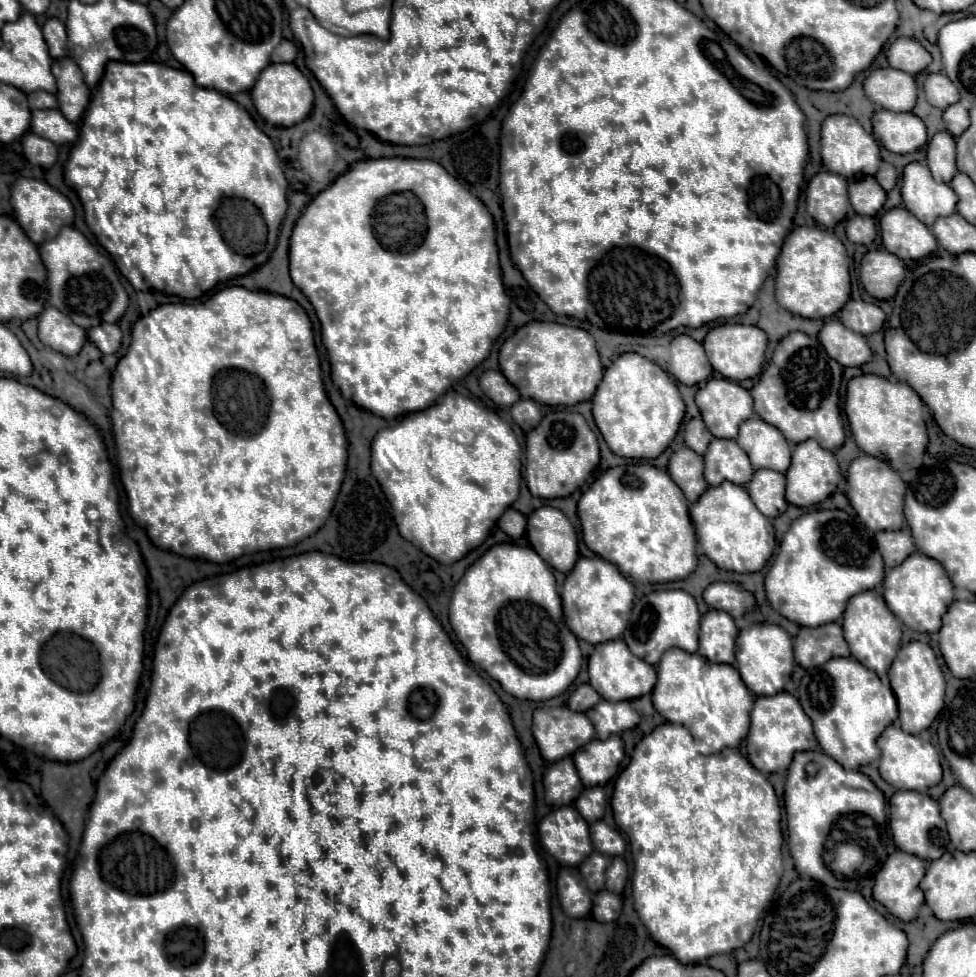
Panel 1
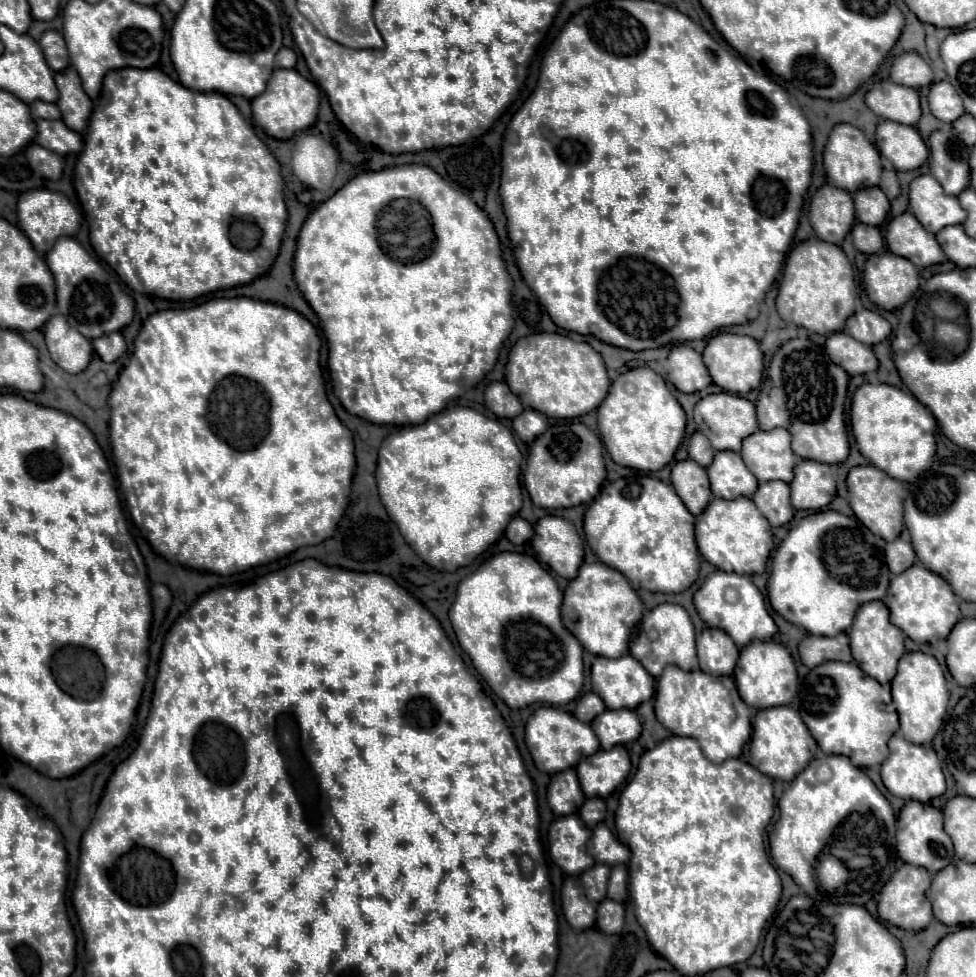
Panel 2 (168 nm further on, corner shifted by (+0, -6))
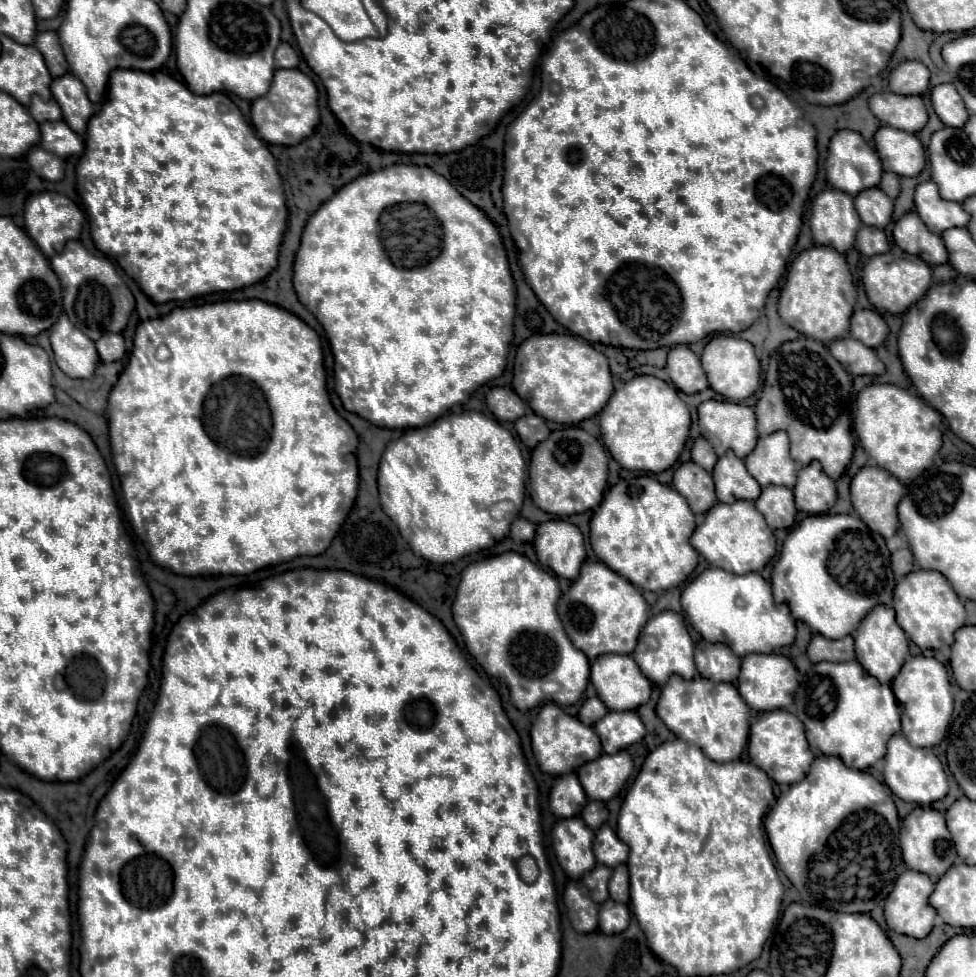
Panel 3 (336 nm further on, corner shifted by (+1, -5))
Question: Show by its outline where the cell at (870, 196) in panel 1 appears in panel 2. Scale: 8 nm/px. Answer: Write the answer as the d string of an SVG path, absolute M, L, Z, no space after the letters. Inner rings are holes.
M862 188L852 194L856 206L856 220L870 226L880 226L890 210L890 200L880 188Z

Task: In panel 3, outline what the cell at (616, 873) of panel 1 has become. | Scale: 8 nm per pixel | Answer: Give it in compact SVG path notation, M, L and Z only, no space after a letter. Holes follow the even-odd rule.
M617 865L617 869L613 869L613 877L609 881L609 895L611 895L613 901L629 903L629 873L627 873L627 865Z

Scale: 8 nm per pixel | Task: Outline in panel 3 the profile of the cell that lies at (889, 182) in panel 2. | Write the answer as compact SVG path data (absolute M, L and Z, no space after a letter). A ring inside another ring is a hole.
M883 173L879 189L883 193L887 193L891 199L895 199L899 195L899 175L895 175L895 173Z

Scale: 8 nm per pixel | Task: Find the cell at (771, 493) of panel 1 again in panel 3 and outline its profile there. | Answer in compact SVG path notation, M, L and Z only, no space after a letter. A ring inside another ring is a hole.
M767 485L755 505L771 529L787 529L795 523L797 509L793 503L793 491L789 487Z

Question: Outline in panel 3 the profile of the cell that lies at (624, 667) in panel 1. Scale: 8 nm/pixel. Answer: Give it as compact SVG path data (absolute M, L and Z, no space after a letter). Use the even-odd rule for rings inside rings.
M601 655L591 663L591 683L607 709L637 709L651 697L651 681L629 655Z

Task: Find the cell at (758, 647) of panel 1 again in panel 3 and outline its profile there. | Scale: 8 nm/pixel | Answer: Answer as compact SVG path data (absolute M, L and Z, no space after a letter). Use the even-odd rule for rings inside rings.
M751 653L745 655L741 661L741 673L737 679L737 689L743 701L755 711L769 711L769 709L783 709L793 703L793 693L797 691L797 669L791 661L783 655L775 653Z

